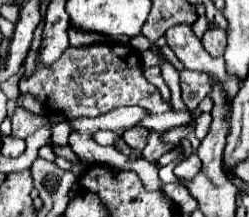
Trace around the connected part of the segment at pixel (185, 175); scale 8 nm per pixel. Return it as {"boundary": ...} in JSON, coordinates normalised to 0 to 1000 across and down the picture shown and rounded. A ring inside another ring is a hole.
{"boundary":[[[771,710],[771,719],[755,719],[747,737],[731,737],[731,747],[715,747],[707,765],[699,765],[699,802],[707,802],[707,820],[723,820],[723,829],[763,829],[763,820],[779,820],[787,802],[795,802],[795,774],[811,765],[811,747],[795,737],[795,719],[787,710]]]}

